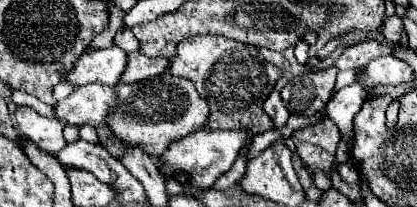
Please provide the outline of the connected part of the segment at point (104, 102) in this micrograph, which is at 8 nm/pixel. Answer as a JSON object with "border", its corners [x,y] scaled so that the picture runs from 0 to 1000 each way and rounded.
{"border":[[[204,411],[185,420],[132,517],[132,565],[165,604],[247,604],[281,517],[276,420]]]}

